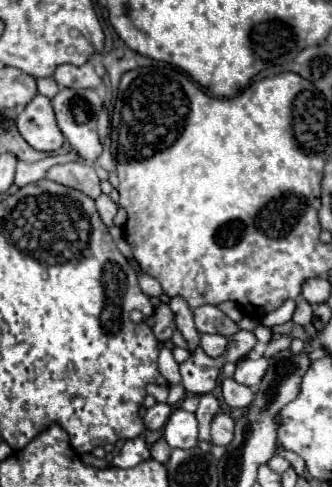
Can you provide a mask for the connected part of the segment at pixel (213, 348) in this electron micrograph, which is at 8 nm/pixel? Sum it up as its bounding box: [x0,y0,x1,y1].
[200,335,228,357]

